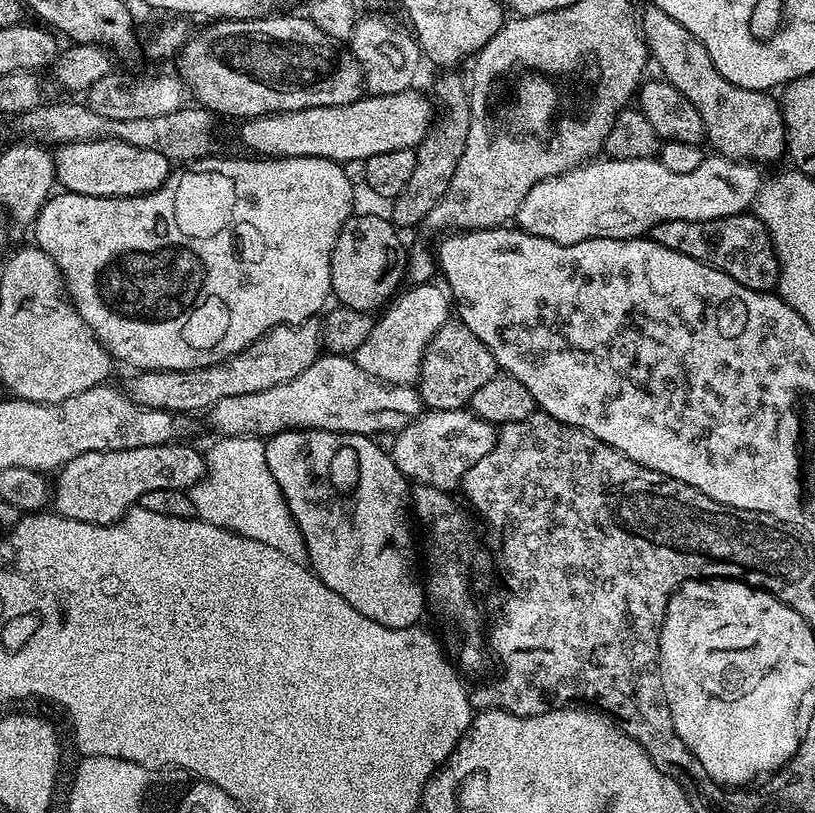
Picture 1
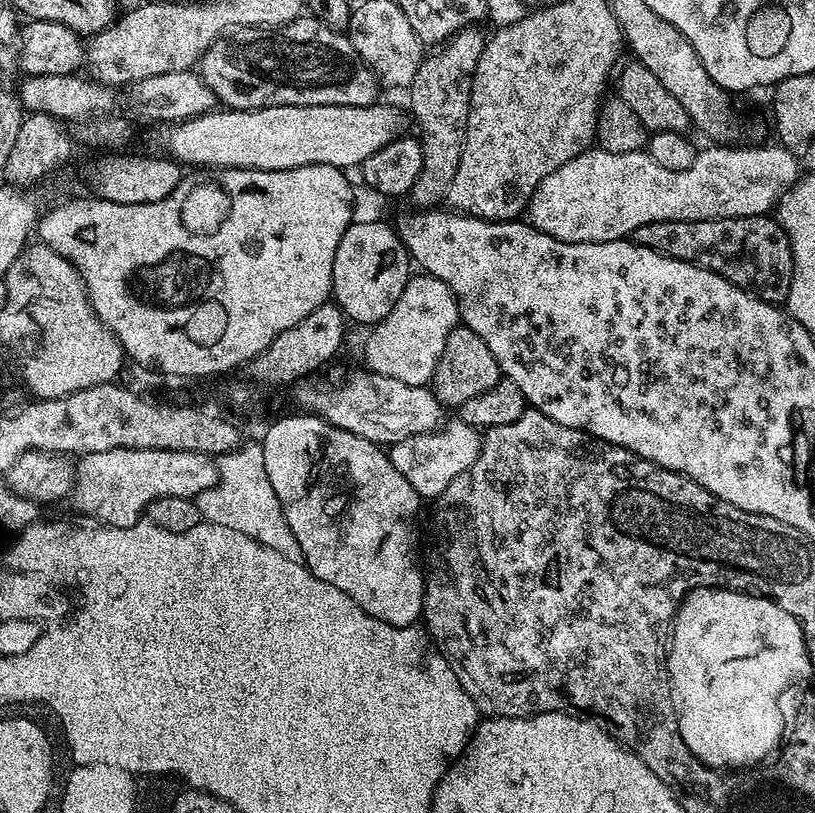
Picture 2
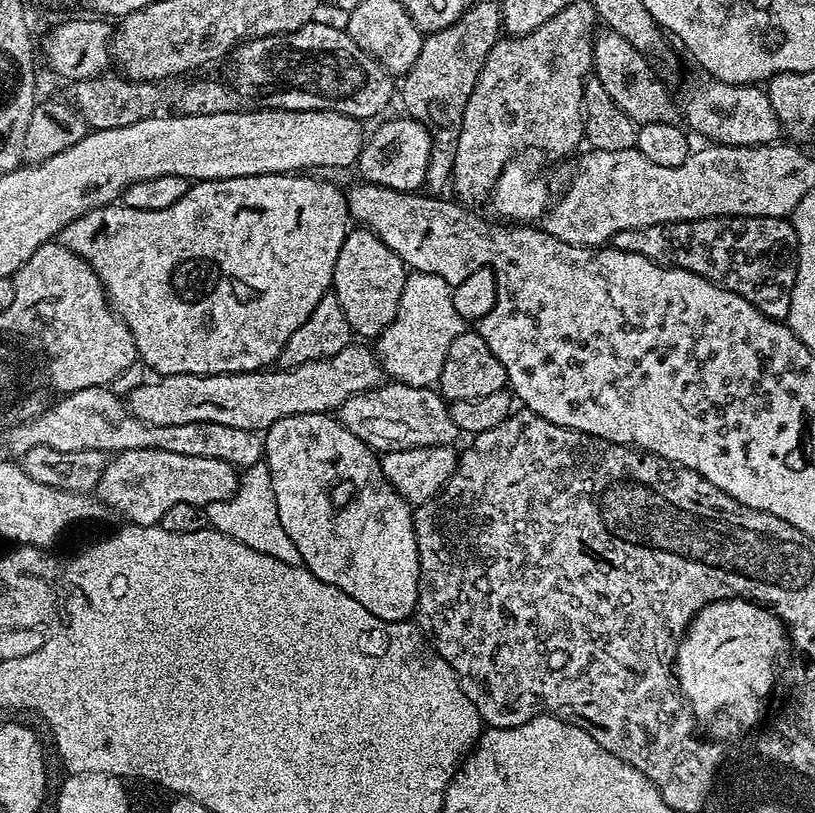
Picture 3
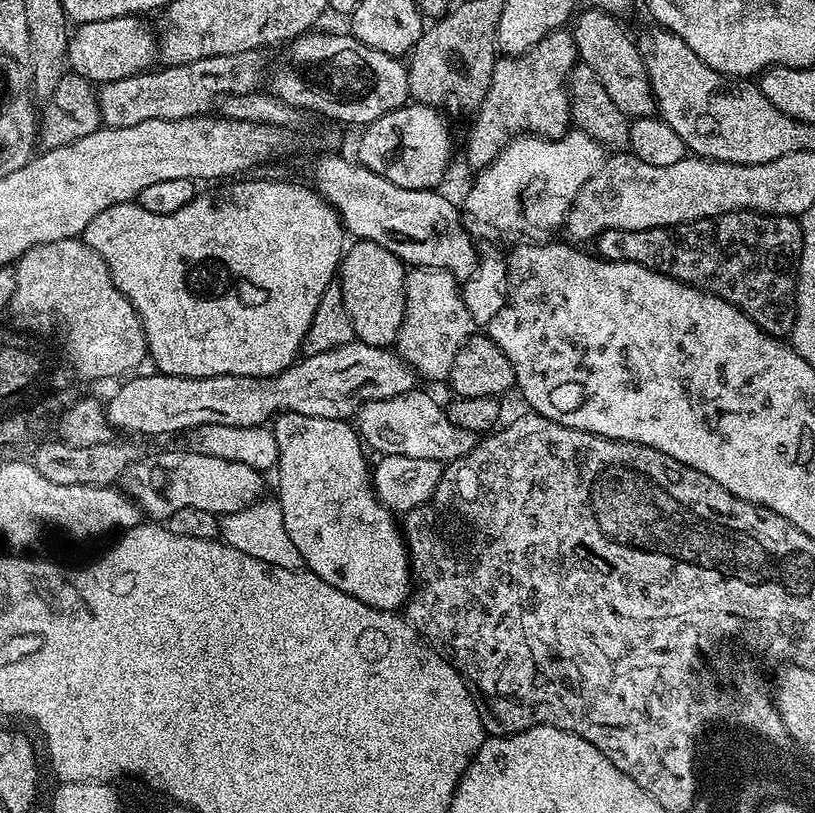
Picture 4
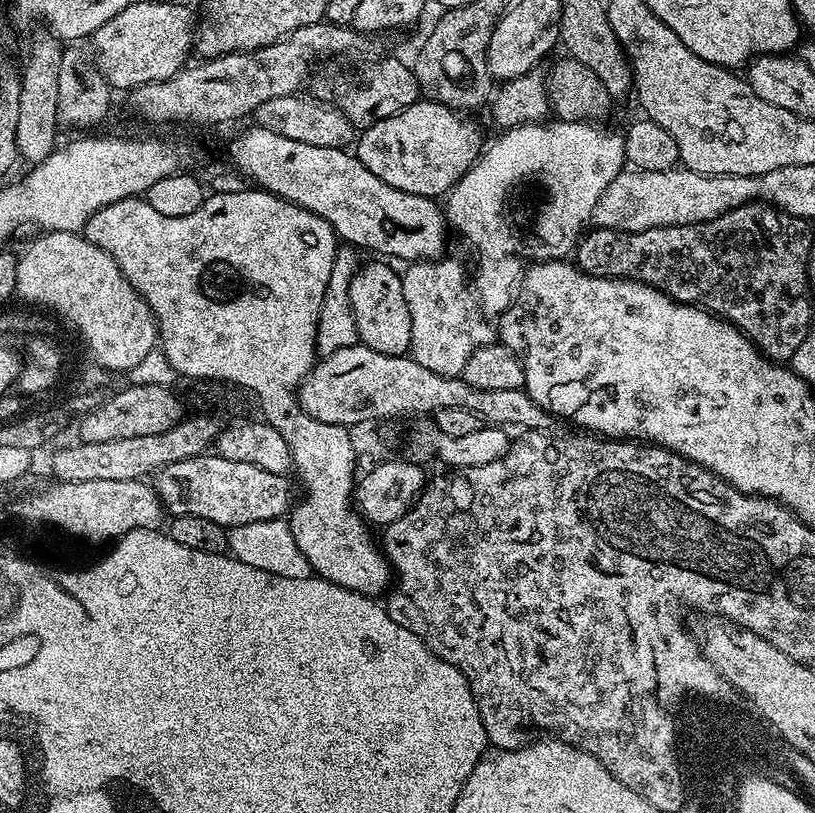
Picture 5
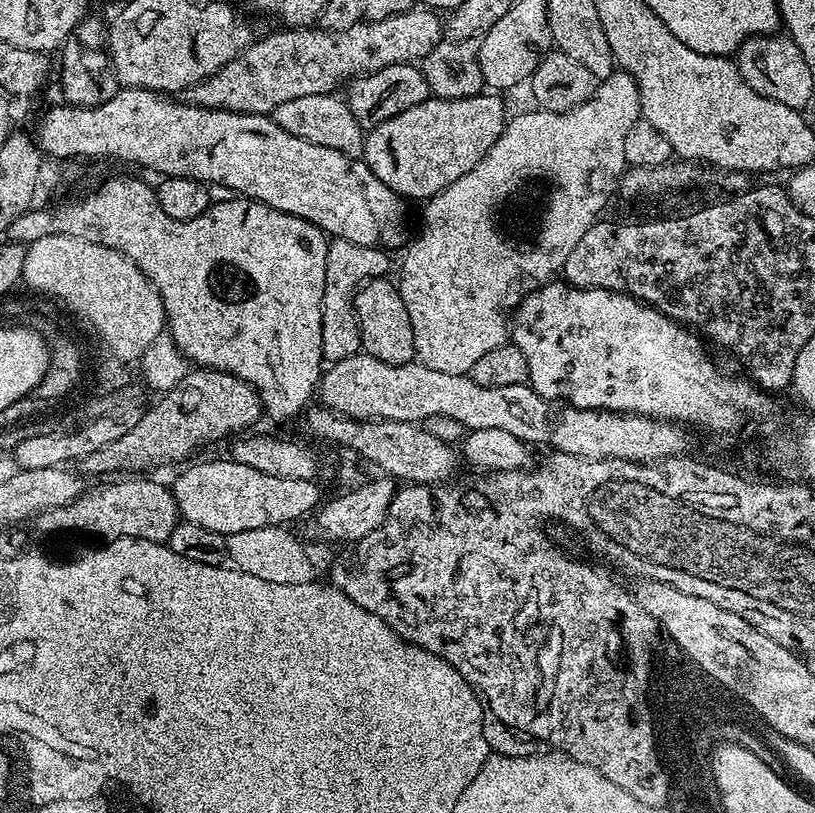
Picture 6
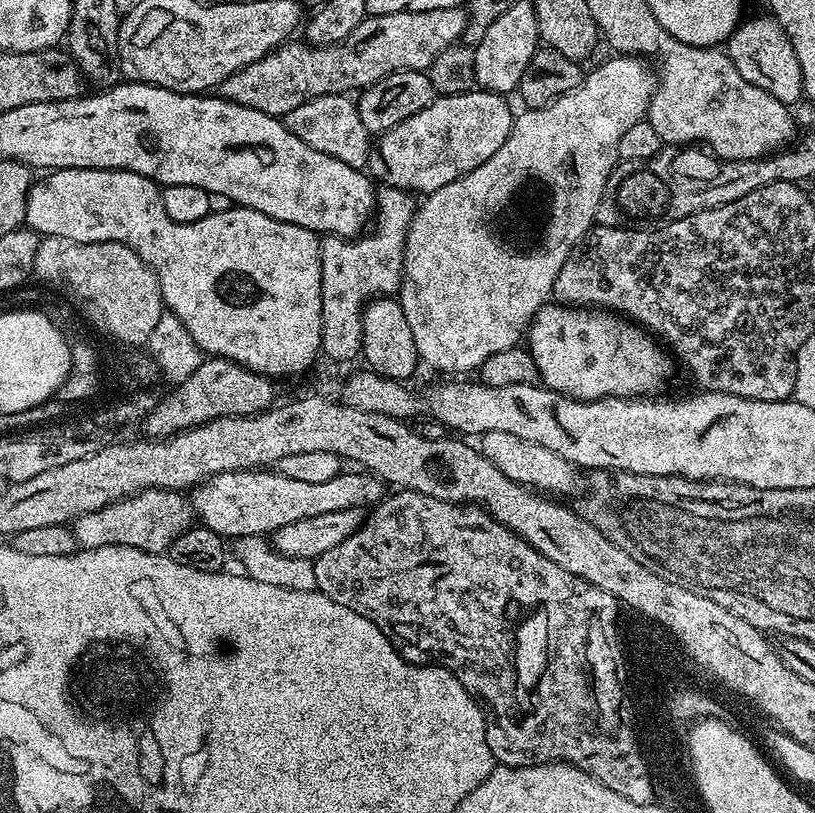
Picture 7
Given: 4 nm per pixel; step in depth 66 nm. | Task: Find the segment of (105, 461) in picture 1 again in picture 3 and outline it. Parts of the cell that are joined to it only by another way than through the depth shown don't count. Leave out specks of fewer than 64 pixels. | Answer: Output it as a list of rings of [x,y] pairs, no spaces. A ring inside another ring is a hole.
[[[126,450],[115,453],[105,463],[95,495],[105,509],[125,516],[125,521],[138,526],[159,524],[162,514],[178,502],[207,506],[229,500],[236,492],[238,472],[218,458],[190,458],[186,454],[170,454],[170,450]]]

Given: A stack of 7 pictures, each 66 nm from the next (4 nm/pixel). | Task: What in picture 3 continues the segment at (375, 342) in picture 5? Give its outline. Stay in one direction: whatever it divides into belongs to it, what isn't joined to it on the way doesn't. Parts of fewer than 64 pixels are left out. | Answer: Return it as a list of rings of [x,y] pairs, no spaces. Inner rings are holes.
[[[363,226],[349,231],[342,242],[342,250],[338,250],[338,262],[334,262],[330,291],[338,298],[342,311],[346,313],[346,322],[350,322],[357,337],[378,337],[390,322],[394,322],[394,314],[398,314],[398,306],[402,302],[402,286],[409,275],[404,259],[390,250],[378,234]]]

